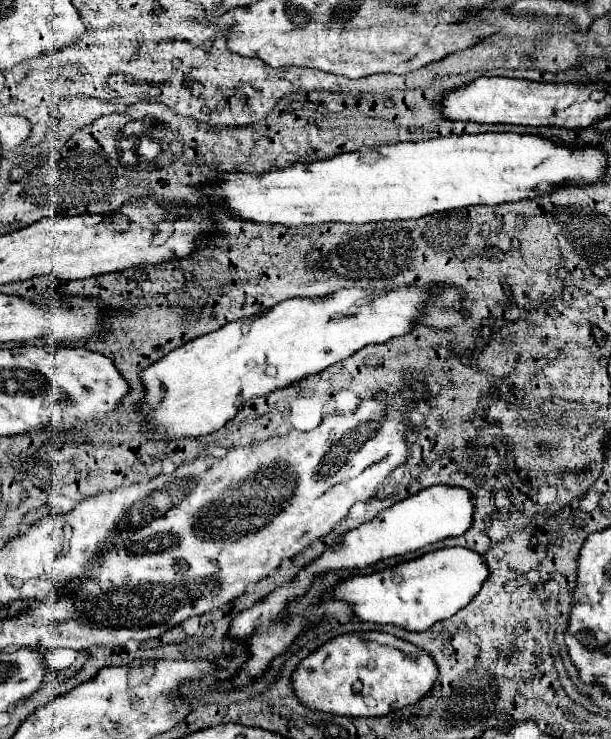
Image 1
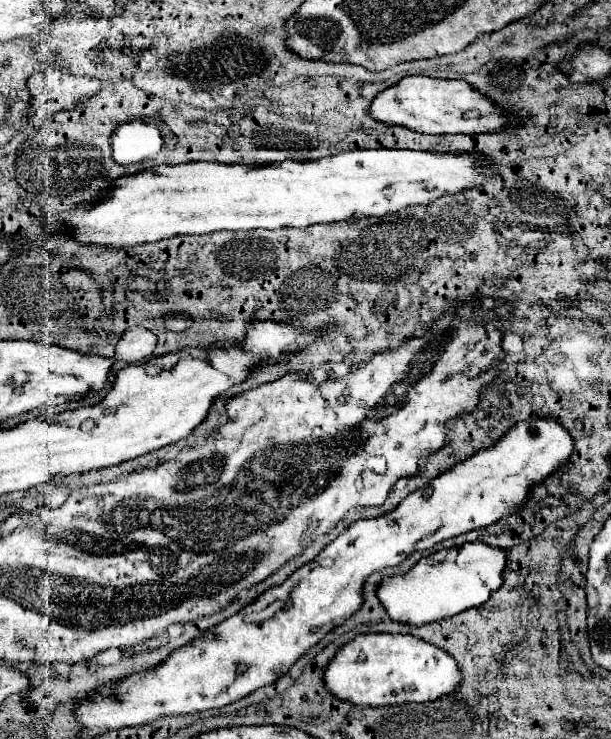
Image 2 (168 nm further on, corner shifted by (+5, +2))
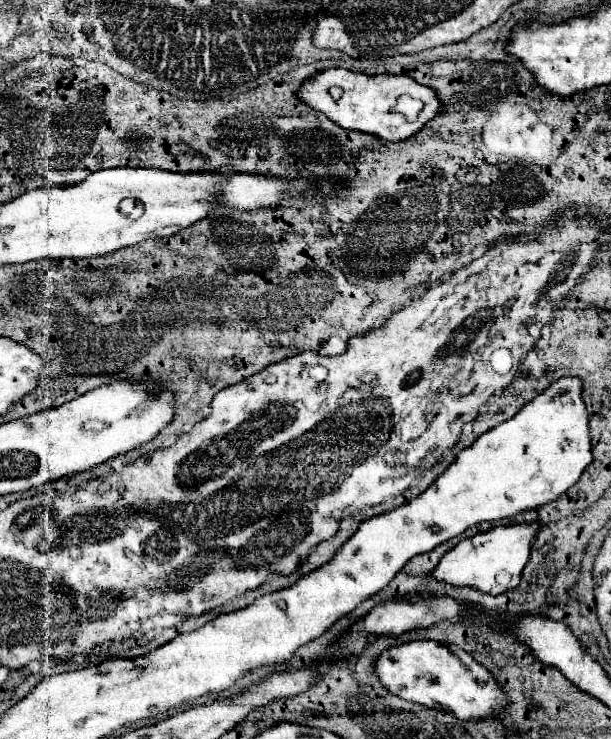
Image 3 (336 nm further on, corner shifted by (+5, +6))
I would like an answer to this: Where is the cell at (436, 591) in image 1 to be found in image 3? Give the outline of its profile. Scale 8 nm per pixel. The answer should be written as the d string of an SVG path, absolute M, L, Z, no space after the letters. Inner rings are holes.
M509 525L509 527L495 527L485 533L477 533L475 537L463 539L455 545L455 549L447 551L439 565L429 573L429 577L455 585L455 587L473 587L481 593L501 595L509 589L515 589L521 579L521 571L529 561L531 541L535 539L539 525Z

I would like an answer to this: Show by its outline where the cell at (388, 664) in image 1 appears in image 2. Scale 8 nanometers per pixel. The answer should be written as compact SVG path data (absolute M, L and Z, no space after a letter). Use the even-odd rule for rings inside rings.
M359 635L343 645L325 669L327 689L355 705L403 705L427 703L457 693L461 685L461 669L457 661L443 649L415 635Z

